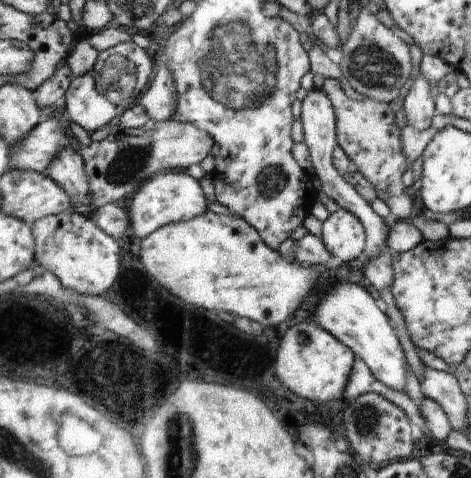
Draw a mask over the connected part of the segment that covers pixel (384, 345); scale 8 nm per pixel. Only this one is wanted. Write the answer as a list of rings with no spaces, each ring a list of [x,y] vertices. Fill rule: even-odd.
[[[364,284],[334,285],[314,310],[314,320],[364,361],[376,380],[401,392],[405,385],[405,352],[394,332],[393,322],[376,305]]]

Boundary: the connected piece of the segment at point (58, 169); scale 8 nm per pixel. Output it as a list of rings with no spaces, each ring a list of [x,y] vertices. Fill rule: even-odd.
[[[75,145],[62,147],[58,156],[46,170],[75,205],[89,205],[91,191],[85,173],[84,161]]]

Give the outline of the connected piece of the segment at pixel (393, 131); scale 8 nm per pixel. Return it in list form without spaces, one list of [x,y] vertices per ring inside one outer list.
[[[326,79],[323,91],[332,99],[335,116],[338,118],[339,143],[348,158],[358,166],[360,174],[372,184],[377,197],[388,205],[398,221],[406,221],[412,210],[412,200],[404,192],[402,174],[406,170],[406,159],[402,147],[402,130],[396,125],[395,113],[388,103],[381,103],[371,98],[352,100],[340,87],[339,80]]]

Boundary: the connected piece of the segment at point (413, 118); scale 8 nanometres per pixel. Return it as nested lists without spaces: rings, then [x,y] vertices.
[[[421,73],[413,77],[414,82],[404,98],[403,108],[407,124],[419,131],[430,128],[430,120],[434,116],[434,100],[430,96],[430,83]]]

